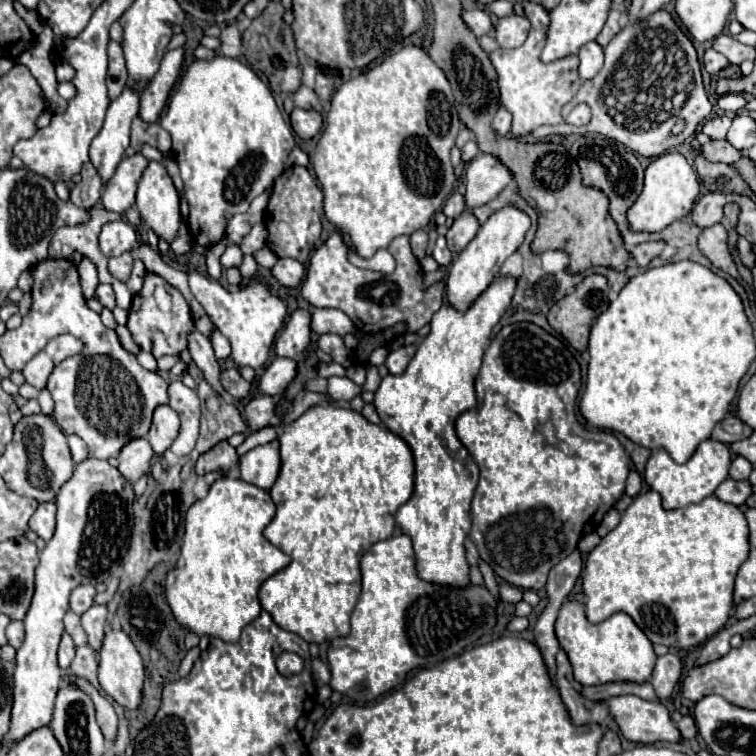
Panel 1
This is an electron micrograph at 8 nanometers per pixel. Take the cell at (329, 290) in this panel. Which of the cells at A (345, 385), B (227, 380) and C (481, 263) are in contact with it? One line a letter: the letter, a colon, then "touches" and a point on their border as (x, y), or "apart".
A: apart
B: apart
C: touches (444, 291)

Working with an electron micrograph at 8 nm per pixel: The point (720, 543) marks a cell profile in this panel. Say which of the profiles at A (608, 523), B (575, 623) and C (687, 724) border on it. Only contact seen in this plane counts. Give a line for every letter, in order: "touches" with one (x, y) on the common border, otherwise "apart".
A: touches (615, 527)
B: touches (615, 613)
C: apart

